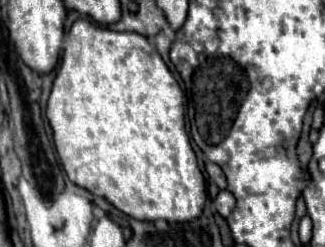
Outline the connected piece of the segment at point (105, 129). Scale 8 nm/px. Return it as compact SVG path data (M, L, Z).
M77 19L71 29L69 35L63 43L63 57L57 69L57 75L53 79L53 87L51 87L51 95L47 101L47 121L53 129L53 141L55 141L55 149L59 153L59 159L63 163L63 169L67 173L67 177L79 185L85 187L87 191L105 197L109 203L113 203L119 211L123 211L125 215L139 219L139 221L155 221L155 219L165 219L165 221L177 221L177 223L185 223L189 219L199 217L199 213L203 211L203 203L207 199L205 195L205 177L197 165L197 157L195 151L189 143L187 131L185 131L185 94L177 79L173 77L173 73L169 71L169 67L165 65L165 61L161 59L161 55L157 53L157 49L149 43L147 37L139 35L139 33L129 33L129 31L113 31L101 25L95 25L87 19Z

